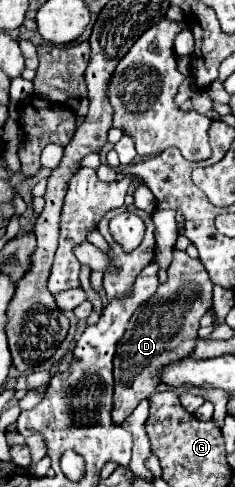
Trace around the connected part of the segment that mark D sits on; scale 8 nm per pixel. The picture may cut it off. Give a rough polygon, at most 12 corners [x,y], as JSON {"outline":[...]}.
{"outline":[[174,249],[114,355],[122,423],[192,351],[212,281]]}

